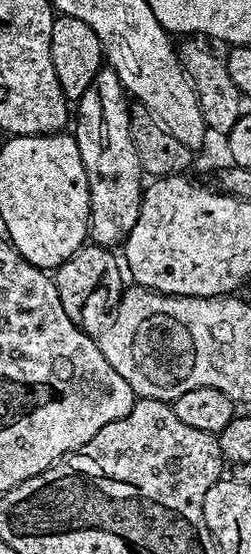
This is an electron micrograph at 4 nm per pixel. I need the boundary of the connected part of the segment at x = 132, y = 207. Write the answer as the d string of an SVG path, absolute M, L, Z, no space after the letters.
M102 67L75 105L75 136L89 184L89 232L98 245L117 247L139 219L143 170L129 130L131 101L115 70Z

